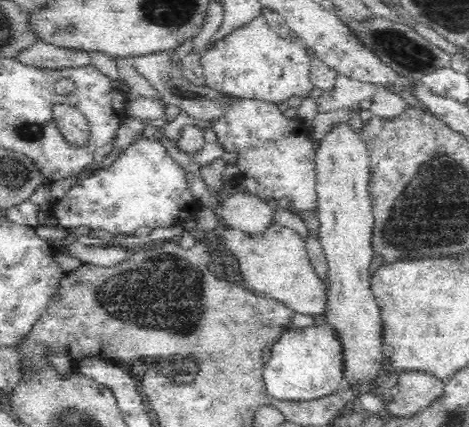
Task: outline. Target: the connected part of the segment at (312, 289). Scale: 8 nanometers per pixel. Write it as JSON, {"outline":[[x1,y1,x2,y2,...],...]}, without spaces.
{"outline":[[273,220,261,233,252,234,240,229,223,231,229,254,239,264,245,285,255,295,275,299,294,312,303,315,324,313,326,286,315,273,307,251,306,239,297,231]]}

